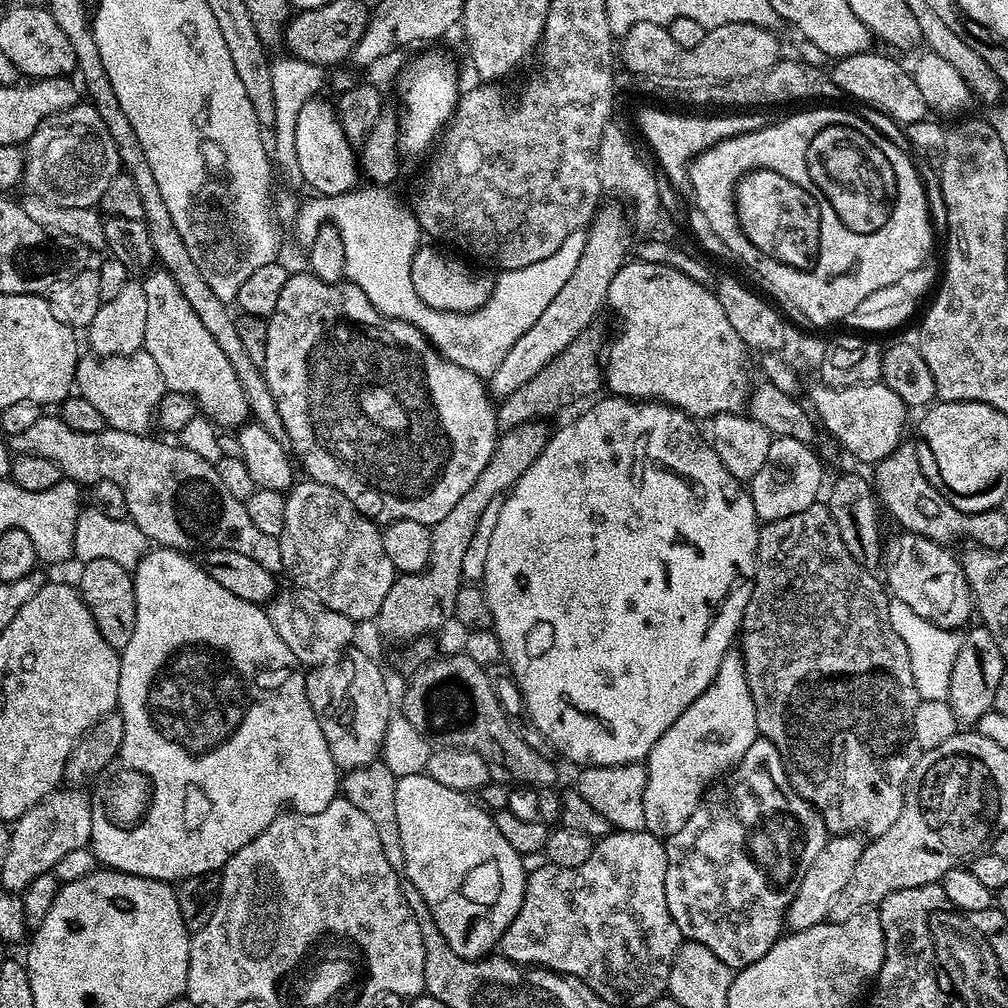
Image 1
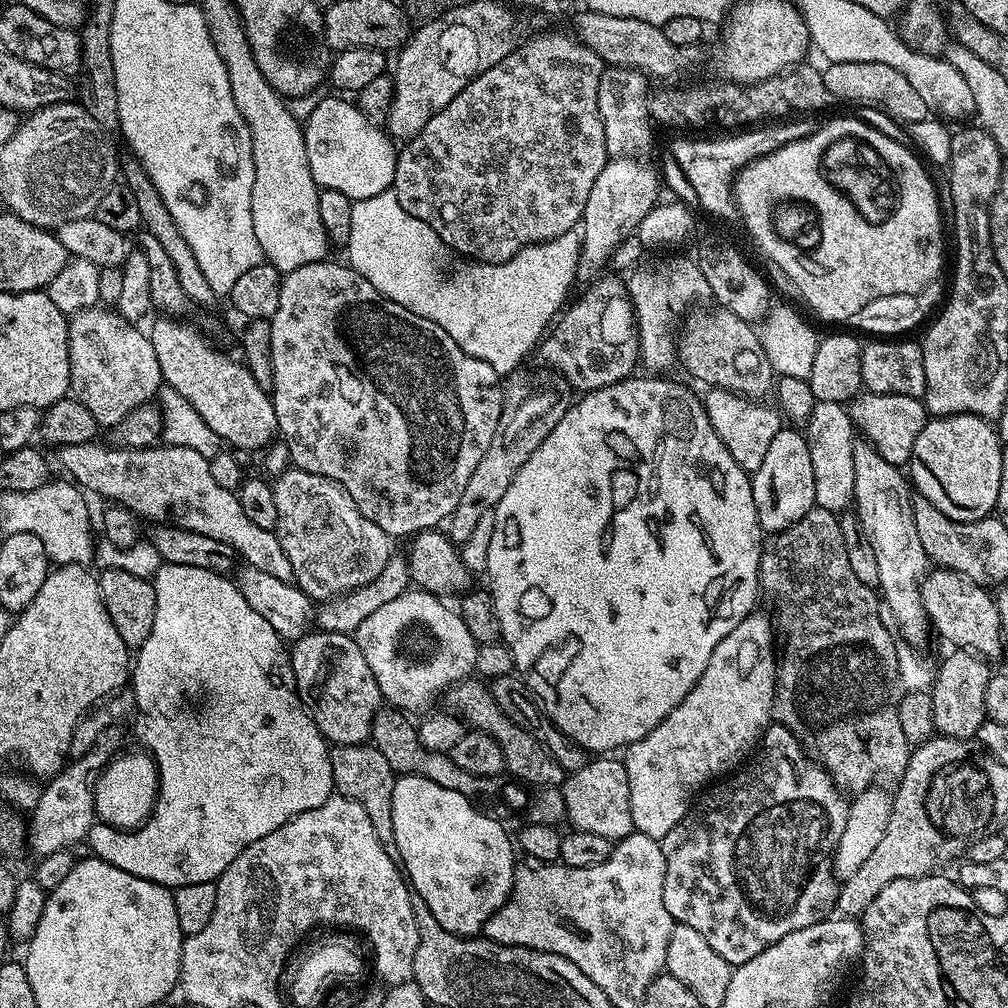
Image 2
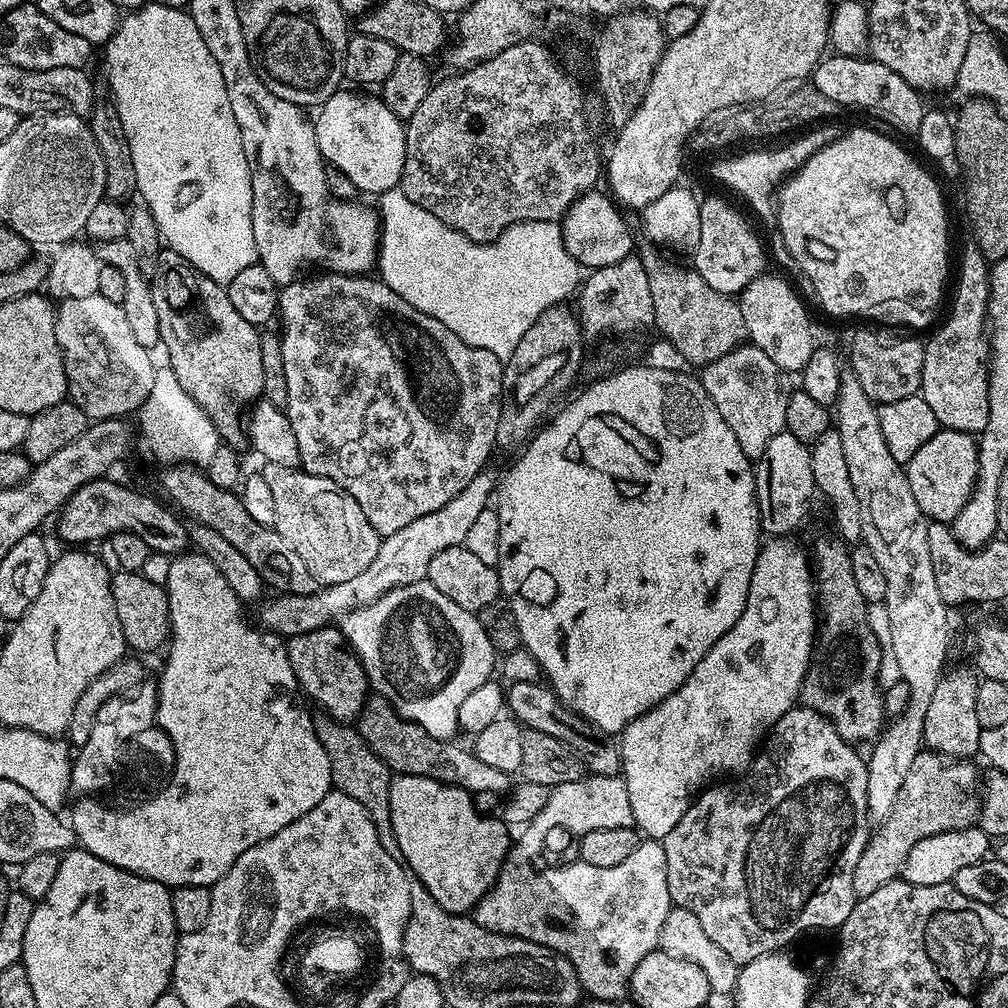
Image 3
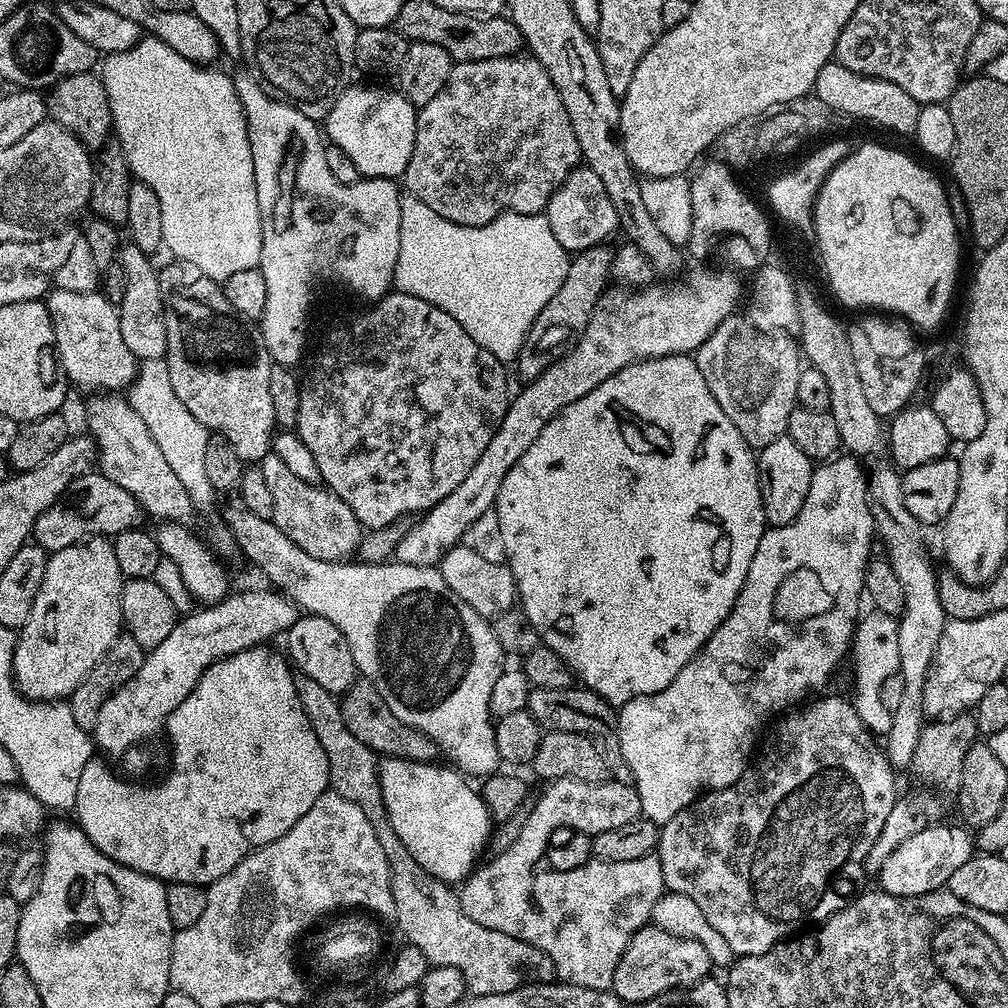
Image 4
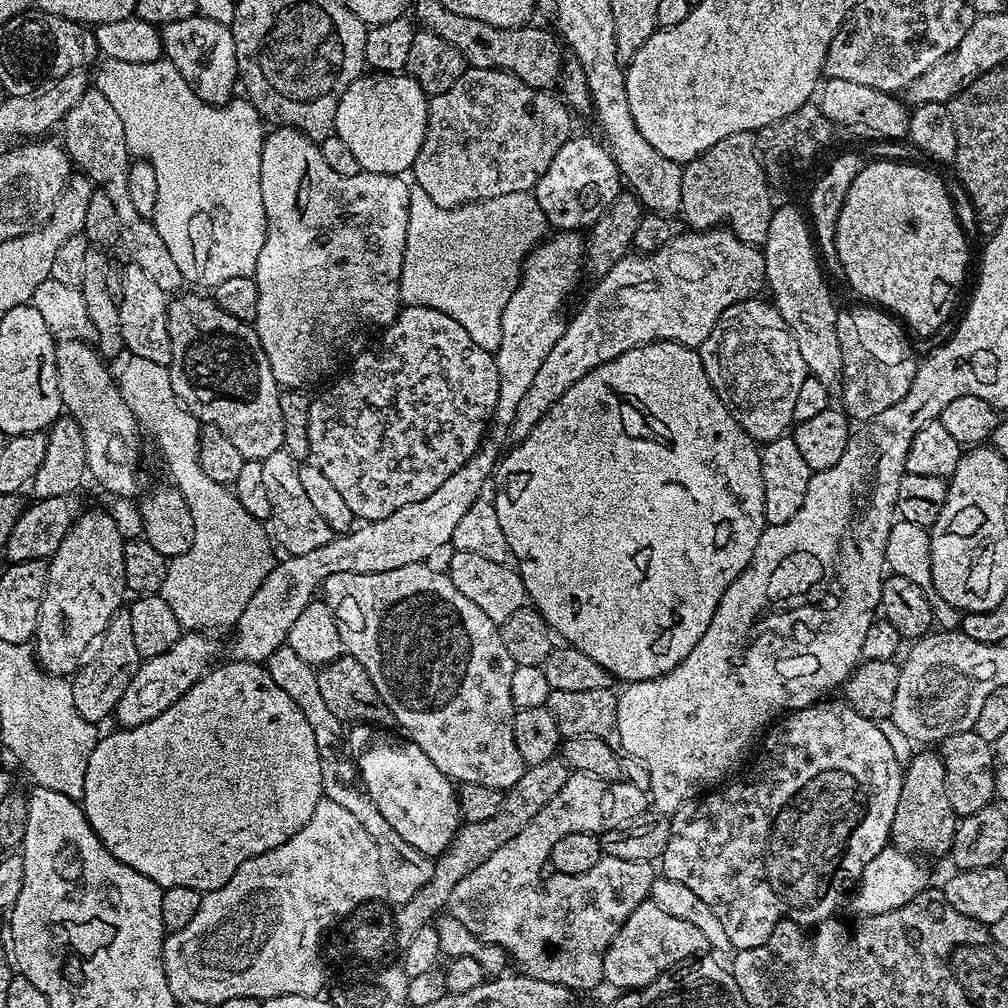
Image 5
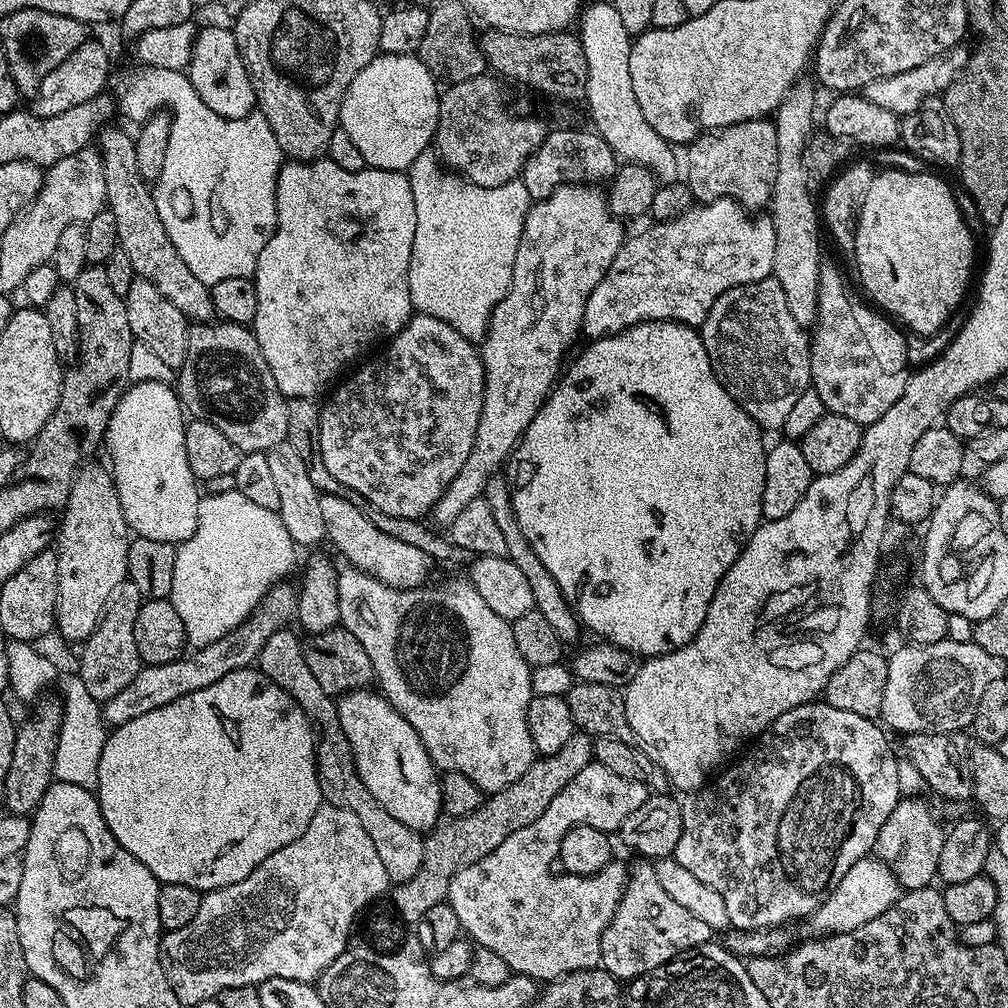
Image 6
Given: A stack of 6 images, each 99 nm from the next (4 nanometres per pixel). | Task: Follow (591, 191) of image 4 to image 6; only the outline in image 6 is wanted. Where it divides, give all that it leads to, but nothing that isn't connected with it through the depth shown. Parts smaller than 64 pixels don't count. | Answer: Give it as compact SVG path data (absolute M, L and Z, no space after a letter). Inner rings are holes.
M560 128L549 131L547 138L534 150L526 162L522 179L528 191L529 201L545 200L555 188L563 184L581 182L611 181L616 175L618 157L612 153L610 146L594 130L583 132L580 128Z

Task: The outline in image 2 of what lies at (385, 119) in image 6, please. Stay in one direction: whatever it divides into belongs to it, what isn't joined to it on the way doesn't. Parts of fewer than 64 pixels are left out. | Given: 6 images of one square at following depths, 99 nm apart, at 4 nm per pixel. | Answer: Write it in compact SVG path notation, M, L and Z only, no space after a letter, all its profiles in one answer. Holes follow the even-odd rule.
M328 94L303 121L302 127L306 158L317 189L338 190L338 194L346 194L349 198L391 189L397 149L387 131L379 123L369 120L368 115L351 99Z

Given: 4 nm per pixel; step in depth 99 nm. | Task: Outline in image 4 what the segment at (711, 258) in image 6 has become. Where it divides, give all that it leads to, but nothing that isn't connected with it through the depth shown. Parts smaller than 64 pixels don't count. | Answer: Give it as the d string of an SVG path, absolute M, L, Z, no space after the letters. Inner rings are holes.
M719 266L720 268L696 267L700 268L694 269L689 274L688 284L682 285L681 288L667 288L664 285L667 283L653 282L647 286L637 287L635 290L629 290L624 286L612 286L603 292L598 306L594 306L594 314L590 314L590 322L586 322L586 330L582 330L582 338L578 338L576 345L561 360L555 360L549 368L542 370L542 374L538 374L538 378L527 381L523 385L524 389L517 396L515 393L509 399L508 409L498 430L493 432L489 444L486 445L486 450L482 450L482 455L478 458L478 462L474 462L470 474L466 474L466 478L462 478L462 482L458 482L458 487L455 490L450 490L450 494L446 494L446 498L442 498L442 502L438 502L424 515L421 515L417 519L420 521L413 528L409 527L405 531L404 537L400 539L396 547L395 559L399 563L410 566L430 568L439 565L445 554L463 541L466 530L470 530L471 524L481 514L495 509L498 490L502 490L502 478L506 478L506 474L510 474L514 462L518 462L518 458L522 458L522 454L526 454L526 450L530 450L534 438L538 438L538 434L542 434L542 426L546 426L546 422L550 422L550 418L554 418L554 414L566 410L566 406L570 406L570 402L578 402L578 398L590 394L590 390L594 390L594 386L602 386L602 382L606 382L606 378L618 374L618 370L639 360L695 353L696 349L702 346L702 342L706 342L706 338L710 338L710 334L714 334L714 330L718 330L720 323L737 311L736 303L740 300L740 280L736 277L739 275L735 271L724 266Z

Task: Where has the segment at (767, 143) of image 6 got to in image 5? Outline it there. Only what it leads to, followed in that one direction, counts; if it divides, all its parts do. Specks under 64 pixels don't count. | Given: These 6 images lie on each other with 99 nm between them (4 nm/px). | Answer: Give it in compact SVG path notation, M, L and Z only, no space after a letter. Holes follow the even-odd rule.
M739 132L730 134L730 138L722 138L722 142L714 142L710 150L706 150L698 158L683 165L682 174L682 202L679 215L685 225L692 230L705 228L719 228L721 226L731 230L742 242L763 245L766 234L770 230L770 218L774 211L770 181L760 159L758 140L753 133Z

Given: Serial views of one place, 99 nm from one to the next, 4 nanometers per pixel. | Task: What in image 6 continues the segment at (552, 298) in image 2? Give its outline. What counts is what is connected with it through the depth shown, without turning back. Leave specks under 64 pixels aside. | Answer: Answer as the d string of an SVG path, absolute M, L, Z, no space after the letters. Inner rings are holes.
M432 150L418 154L406 171L410 190L414 190L416 215L414 246L408 271L412 307L421 316L433 316L442 318L442 322L450 322L450 326L454 326L462 338L473 342L483 341L494 306L502 302L512 281L514 258L518 254L522 226L530 207L524 181L517 178L493 188L471 184L455 172L445 170L437 153Z

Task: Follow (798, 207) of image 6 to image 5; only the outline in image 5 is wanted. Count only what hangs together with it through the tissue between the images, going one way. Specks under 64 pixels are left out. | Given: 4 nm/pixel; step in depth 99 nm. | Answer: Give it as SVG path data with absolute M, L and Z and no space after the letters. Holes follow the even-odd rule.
M784 204L775 209L770 218L770 230L762 245L764 253L764 279L767 291L772 291L771 303L782 314L786 326L798 342L798 351L802 353L802 362L806 362L809 373L818 382L829 386L841 383L842 346L838 338L836 313L838 305L828 289L829 277L824 271L810 220L803 211L792 204Z

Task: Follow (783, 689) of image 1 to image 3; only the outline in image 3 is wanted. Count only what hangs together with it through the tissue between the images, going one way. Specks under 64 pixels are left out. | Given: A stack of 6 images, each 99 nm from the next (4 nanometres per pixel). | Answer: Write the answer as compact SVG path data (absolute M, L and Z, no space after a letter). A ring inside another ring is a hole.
M836 534L820 536L810 547L810 556L814 561L814 588L818 593L818 643L814 649L815 663L811 665L800 686L799 699L803 707L821 712L836 727L838 734L849 742L868 740L879 737L886 727L884 694L882 684L876 679L880 676L880 663L886 660L886 652L880 649L880 640L868 621L870 605L862 598L858 585L854 583L854 570L850 567L852 554L849 545Z

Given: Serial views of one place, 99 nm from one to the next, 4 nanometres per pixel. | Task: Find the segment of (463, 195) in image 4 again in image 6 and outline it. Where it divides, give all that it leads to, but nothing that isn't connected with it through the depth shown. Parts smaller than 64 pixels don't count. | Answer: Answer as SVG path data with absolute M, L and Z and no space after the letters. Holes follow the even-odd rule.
M485 74L463 80L457 84L448 84L440 94L440 113L436 127L435 151L445 169L457 176L464 177L471 184L493 188L517 179L523 173L528 159L542 146L550 128L536 116L519 116L508 109L508 96L504 93L505 85L495 75Z

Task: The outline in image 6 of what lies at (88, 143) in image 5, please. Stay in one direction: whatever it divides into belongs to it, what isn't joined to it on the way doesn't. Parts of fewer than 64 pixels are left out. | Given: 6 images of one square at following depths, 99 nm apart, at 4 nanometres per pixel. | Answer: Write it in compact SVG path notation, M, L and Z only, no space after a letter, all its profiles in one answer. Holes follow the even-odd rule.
M105 126L98 133L98 151L102 158L102 170L106 178L107 207L118 221L119 249L130 258L135 275L142 280L150 281L190 322L208 322L216 316L212 305L212 289L209 285L194 278L190 266L182 262L182 254L174 250L170 234L158 218L156 197L149 183L138 174L138 154L136 142L131 135L127 136L120 128Z

